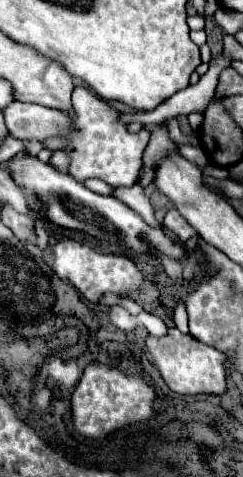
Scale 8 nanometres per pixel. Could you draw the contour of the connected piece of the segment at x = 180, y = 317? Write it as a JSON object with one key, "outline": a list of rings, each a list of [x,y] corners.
{"outline":[[[178,301],[174,309],[173,320],[175,326],[184,334],[189,333],[188,328],[188,315],[186,312],[185,304],[182,301]]]}

